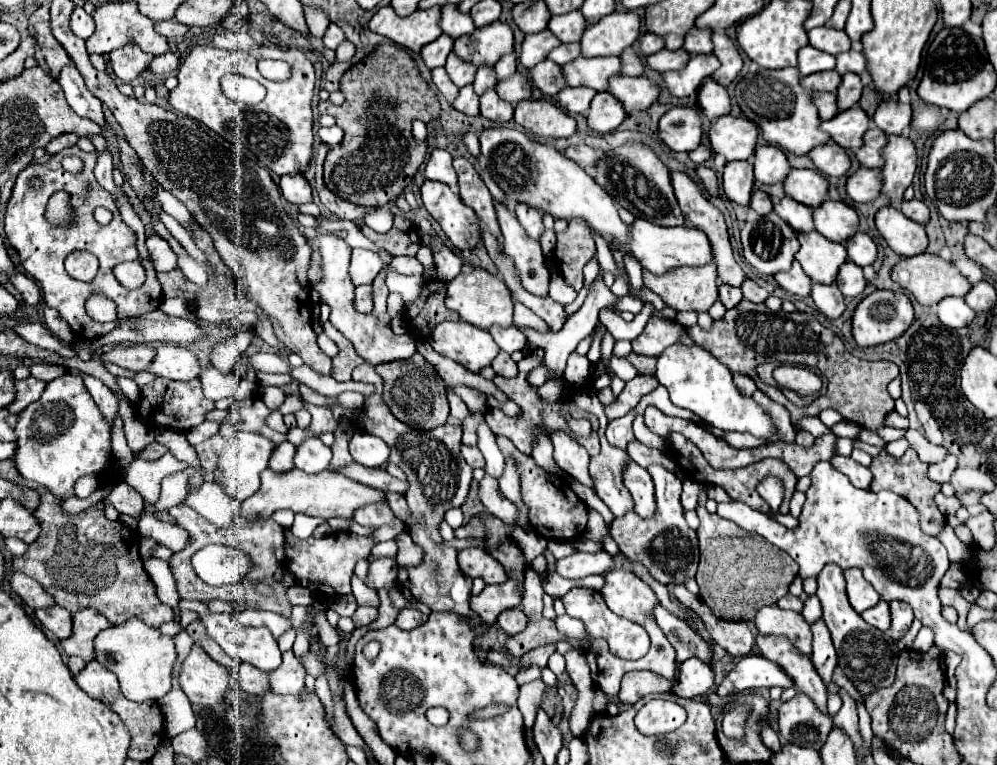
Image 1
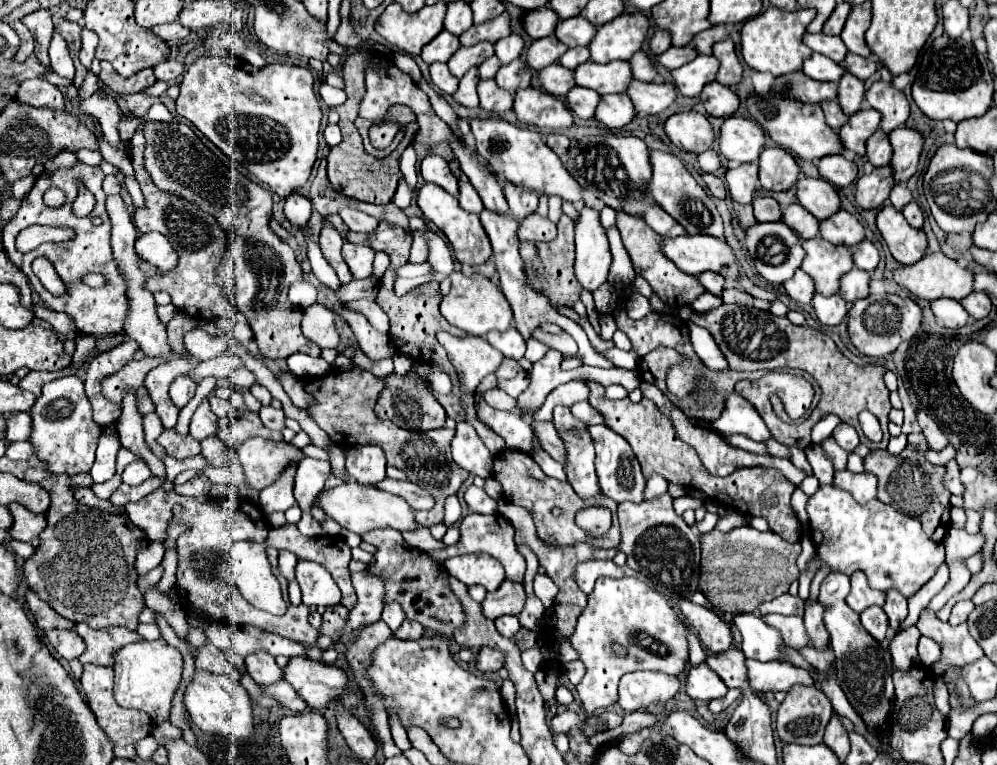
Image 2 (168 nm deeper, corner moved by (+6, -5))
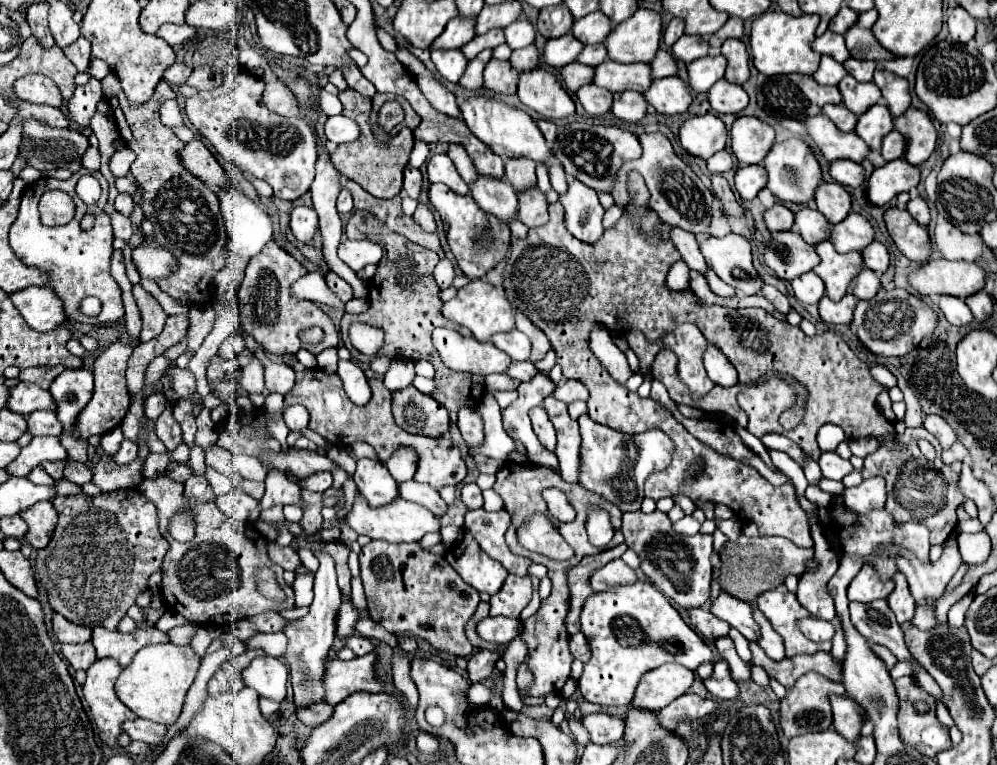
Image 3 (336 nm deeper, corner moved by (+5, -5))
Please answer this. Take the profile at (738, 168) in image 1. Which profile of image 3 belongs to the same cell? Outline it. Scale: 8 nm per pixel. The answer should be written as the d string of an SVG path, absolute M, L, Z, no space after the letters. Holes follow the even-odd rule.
M761 164L739 168L735 174L735 188L743 200L753 200L767 184L767 170Z

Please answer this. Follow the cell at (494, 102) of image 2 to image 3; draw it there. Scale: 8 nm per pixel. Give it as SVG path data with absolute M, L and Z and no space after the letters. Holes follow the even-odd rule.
M489 60L483 72L483 86L495 94L515 94L519 74L509 66L509 62Z

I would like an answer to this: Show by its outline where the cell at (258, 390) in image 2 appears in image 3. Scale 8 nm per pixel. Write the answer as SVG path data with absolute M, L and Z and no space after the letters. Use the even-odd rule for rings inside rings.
M249 360L249 364L243 366L239 384L249 394L261 394L265 390L265 384L263 384L263 366L261 366L259 360Z

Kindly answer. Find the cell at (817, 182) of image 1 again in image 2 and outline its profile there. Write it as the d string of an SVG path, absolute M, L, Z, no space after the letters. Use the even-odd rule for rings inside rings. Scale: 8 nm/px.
M800 178L796 184L796 198L818 220L826 220L840 210L840 196L826 180Z

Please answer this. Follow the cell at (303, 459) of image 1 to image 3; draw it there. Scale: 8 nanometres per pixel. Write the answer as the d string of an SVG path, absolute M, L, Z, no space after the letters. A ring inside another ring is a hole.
M317 472L317 474L311 474L307 478L301 478L299 486L303 490L313 490L313 492L325 492L327 488L331 488L331 472Z

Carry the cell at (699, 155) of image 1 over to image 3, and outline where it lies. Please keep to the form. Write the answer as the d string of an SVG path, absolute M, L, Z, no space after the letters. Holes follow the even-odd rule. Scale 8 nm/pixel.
M725 150L713 154L713 156L707 160L707 170L709 170L709 172L721 174L721 172L727 172L727 170L731 170L731 168L733 168L733 160L731 160L731 154L725 152Z

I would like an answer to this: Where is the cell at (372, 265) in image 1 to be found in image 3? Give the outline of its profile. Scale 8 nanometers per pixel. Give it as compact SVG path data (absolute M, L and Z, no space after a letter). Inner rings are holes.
M343 240L339 244L339 258L355 272L367 264L377 264L381 260L383 248L371 240Z

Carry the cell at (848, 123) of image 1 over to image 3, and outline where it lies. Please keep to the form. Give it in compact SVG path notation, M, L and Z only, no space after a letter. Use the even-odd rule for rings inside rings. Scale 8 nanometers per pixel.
M875 104L865 114L861 114L857 128L855 128L859 138L871 150L881 150L881 140L891 130L893 130L893 118L889 114L889 108L881 106L881 104Z

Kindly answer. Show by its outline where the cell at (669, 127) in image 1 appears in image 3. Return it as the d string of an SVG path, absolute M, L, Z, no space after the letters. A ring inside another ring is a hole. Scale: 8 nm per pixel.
M713 114L691 116L681 124L679 140L689 154L707 160L711 154L725 148L727 130L725 124Z

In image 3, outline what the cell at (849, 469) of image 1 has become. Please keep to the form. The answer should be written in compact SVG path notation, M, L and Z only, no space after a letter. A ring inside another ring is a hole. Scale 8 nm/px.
M873 476L863 480L859 486L845 488L843 502L851 512L865 514L873 508L883 508L887 494L885 494L885 480L881 476Z

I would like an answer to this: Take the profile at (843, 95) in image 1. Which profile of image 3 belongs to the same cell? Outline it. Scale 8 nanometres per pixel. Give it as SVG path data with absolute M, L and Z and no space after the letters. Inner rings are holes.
M849 74L839 82L839 90L843 94L843 104L857 116L867 112L881 98L881 90L873 82L861 84Z

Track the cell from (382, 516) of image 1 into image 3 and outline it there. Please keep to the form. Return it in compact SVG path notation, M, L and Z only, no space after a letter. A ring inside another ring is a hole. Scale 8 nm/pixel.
M371 540L359 554L361 580L369 614L391 634L411 634L429 640L437 650L469 658L473 646L465 638L465 624L475 614L479 592L473 590L449 566L443 556L423 550L419 544L389 544Z

